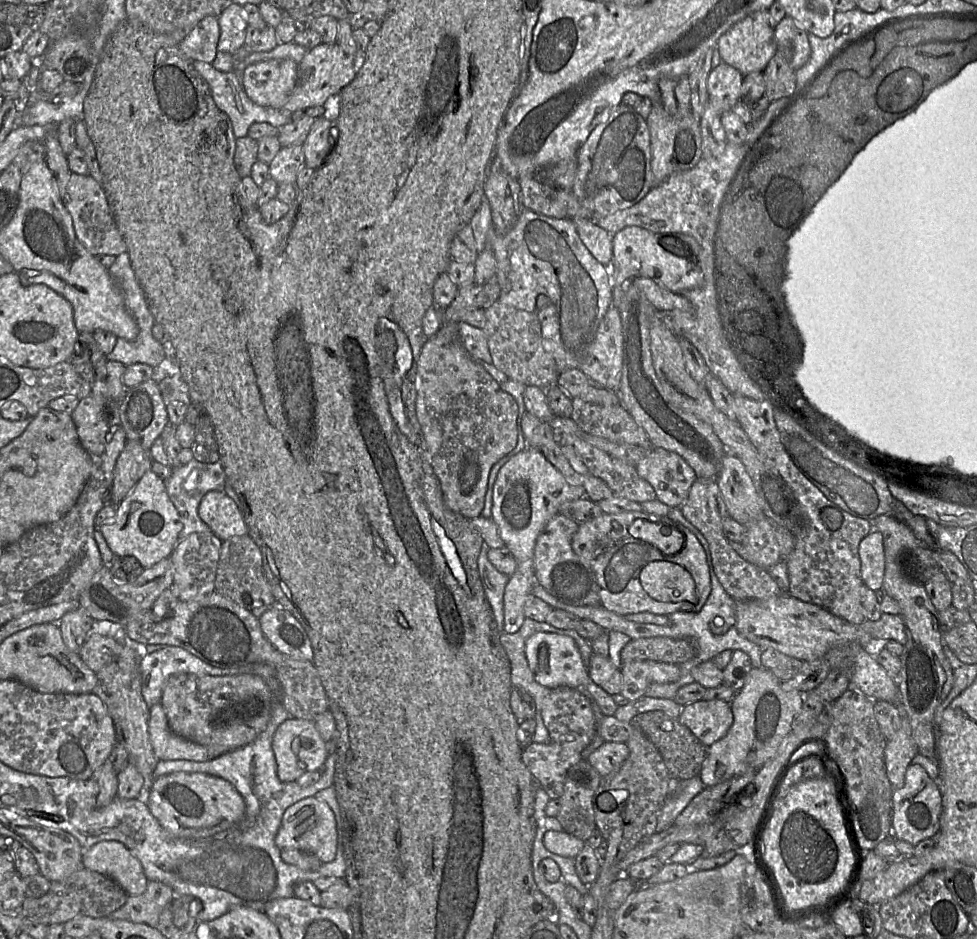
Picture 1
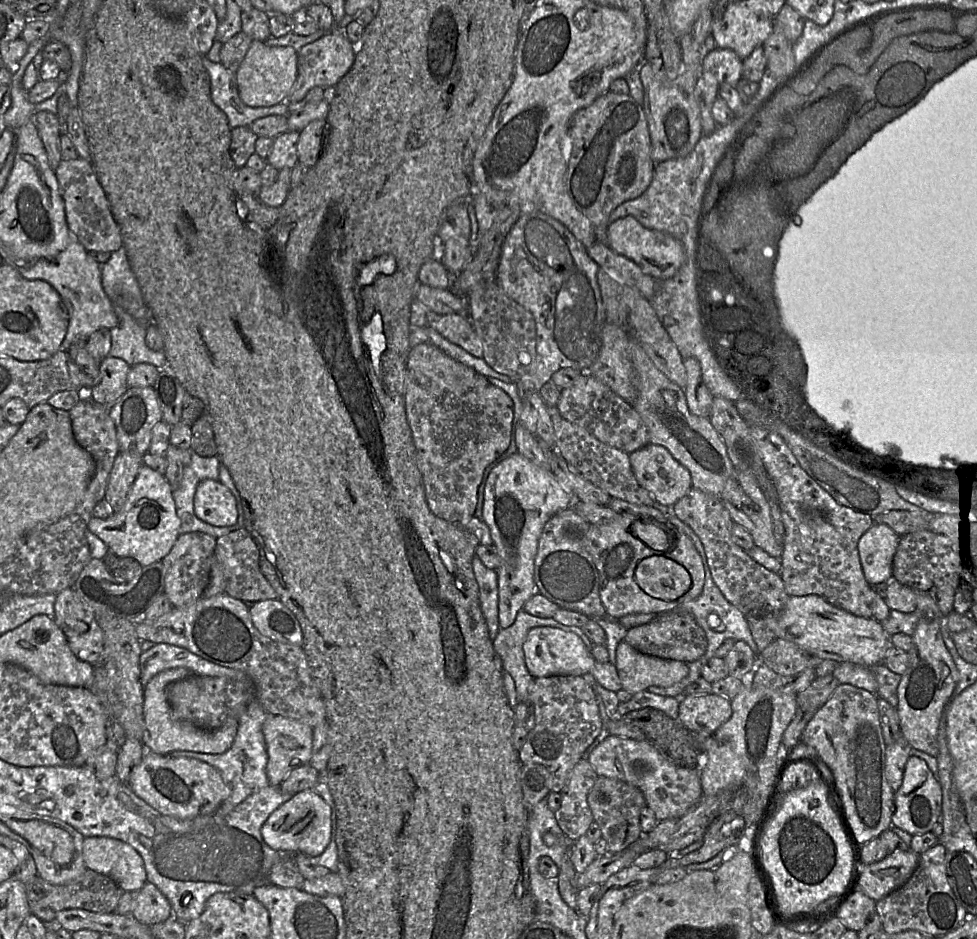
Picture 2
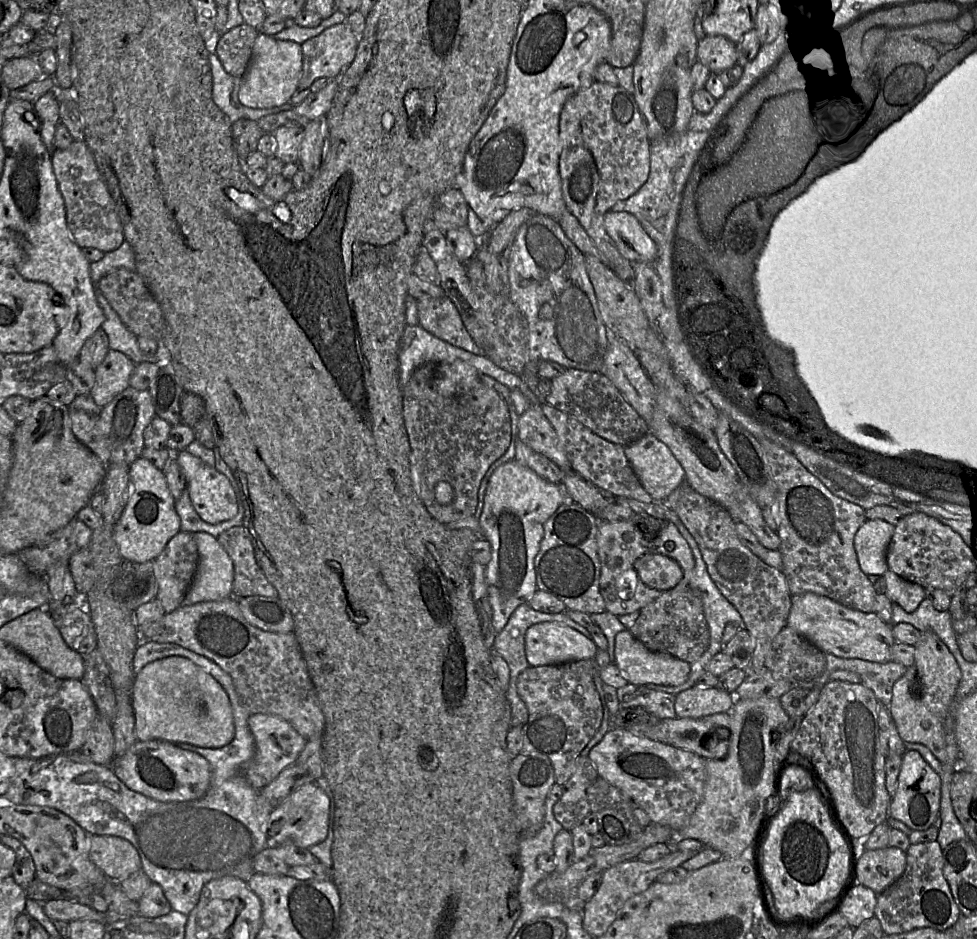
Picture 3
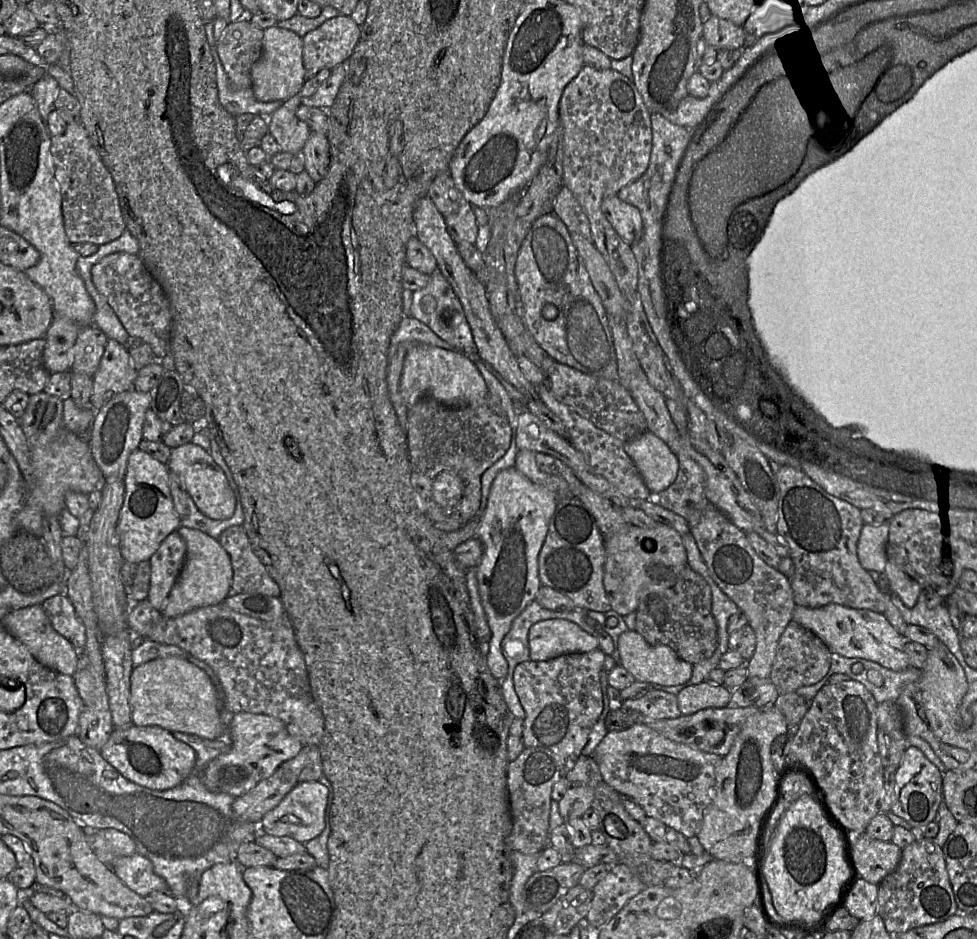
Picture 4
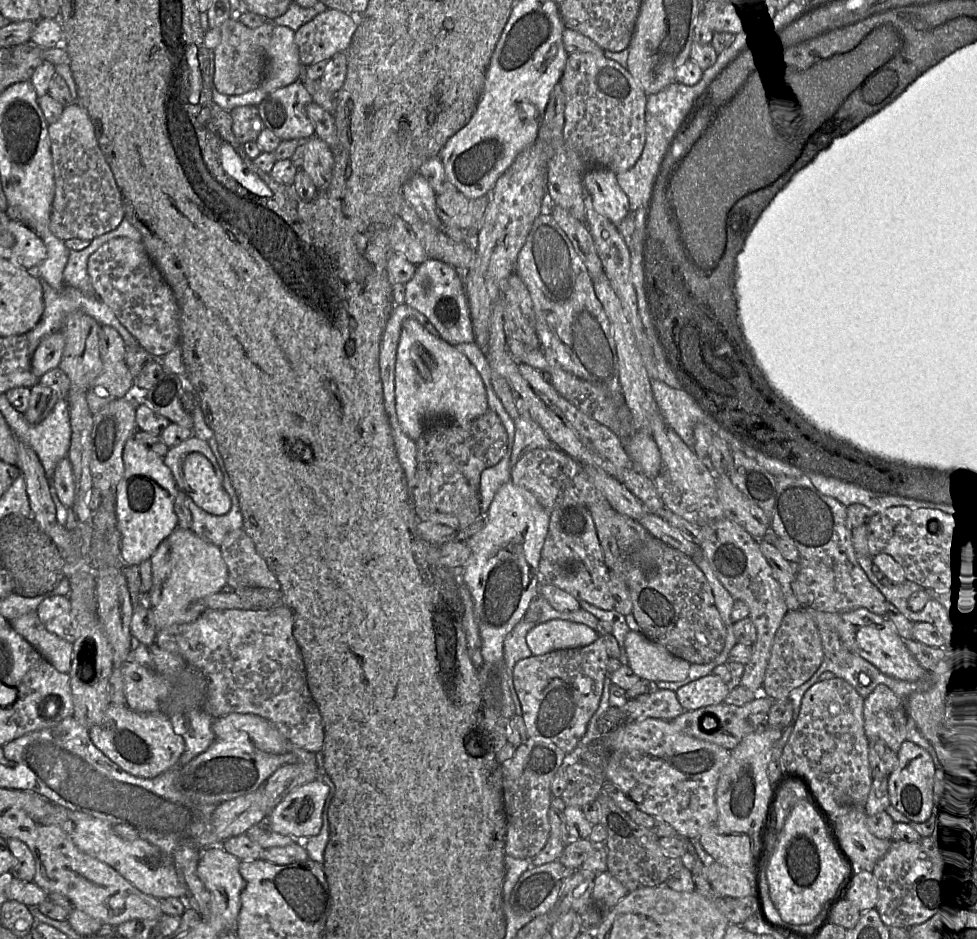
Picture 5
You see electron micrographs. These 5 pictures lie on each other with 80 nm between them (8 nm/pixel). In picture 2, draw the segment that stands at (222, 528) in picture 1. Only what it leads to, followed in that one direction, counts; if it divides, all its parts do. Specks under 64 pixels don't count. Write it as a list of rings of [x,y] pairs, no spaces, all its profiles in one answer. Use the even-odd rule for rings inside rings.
[[[207,479],[198,485],[194,512],[198,519],[215,527],[233,527],[238,518],[235,498],[219,480]]]

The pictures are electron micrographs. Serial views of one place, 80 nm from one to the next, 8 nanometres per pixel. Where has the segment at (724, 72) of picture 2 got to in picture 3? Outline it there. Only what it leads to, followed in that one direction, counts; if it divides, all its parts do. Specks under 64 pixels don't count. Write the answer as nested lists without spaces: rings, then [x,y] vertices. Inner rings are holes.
[[[705,35],[699,40],[697,57],[711,72],[722,73],[736,64],[738,45],[724,36]]]

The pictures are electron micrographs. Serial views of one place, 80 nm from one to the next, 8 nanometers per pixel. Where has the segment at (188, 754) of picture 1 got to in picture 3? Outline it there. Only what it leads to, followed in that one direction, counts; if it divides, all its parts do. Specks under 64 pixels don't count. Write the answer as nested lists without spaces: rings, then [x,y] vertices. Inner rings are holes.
[[[170,656],[145,665],[135,675],[131,699],[137,740],[165,740],[220,748],[235,735],[233,709],[220,683],[191,660]]]

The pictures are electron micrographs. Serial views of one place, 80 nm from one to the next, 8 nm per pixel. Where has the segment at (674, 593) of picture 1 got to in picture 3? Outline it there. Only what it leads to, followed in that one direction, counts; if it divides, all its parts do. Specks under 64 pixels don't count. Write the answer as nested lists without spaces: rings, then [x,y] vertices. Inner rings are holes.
[[[646,554],[638,558],[634,568],[648,587],[668,591],[683,579],[683,570],[675,560],[660,554]]]

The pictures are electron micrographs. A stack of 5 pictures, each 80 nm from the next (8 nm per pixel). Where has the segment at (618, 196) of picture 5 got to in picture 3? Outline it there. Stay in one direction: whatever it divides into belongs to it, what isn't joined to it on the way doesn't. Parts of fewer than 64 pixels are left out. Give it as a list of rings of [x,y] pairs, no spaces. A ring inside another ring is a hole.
[[[609,210],[605,224],[620,253],[631,262],[649,262],[657,257],[655,242],[634,214]]]

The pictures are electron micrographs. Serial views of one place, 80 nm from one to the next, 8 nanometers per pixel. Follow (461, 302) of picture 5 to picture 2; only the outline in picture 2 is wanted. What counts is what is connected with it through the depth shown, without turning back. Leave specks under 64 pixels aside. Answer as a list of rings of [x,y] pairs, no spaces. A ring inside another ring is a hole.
[[[427,311],[427,326],[475,357],[483,358],[481,341],[467,315]]]

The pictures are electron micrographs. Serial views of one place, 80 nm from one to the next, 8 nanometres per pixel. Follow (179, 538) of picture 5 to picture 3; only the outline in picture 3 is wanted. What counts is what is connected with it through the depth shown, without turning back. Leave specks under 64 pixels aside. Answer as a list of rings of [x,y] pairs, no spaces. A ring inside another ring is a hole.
[[[193,533],[199,554],[198,568],[183,605],[219,601],[232,597],[233,562],[223,546],[212,535]]]

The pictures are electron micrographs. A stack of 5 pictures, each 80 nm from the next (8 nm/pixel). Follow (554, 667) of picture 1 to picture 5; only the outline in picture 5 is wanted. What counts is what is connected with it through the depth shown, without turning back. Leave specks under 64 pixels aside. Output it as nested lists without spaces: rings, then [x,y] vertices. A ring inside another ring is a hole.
[[[551,619],[533,627],[526,636],[532,655],[554,650],[584,647],[599,637],[589,626],[562,619]]]

